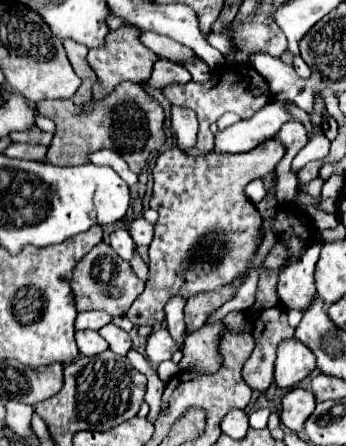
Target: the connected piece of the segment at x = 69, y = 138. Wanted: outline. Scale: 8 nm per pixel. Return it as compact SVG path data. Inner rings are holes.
M66 39L64 49L68 53L68 59L76 71L76 75L82 79L82 85L78 87L76 95L62 101L42 101L36 105L38 113L52 119L56 123L54 139L48 145L48 155L44 161L60 167L68 165L82 165L88 163L88 155L98 149L112 149L124 157L124 161L130 165L134 173L140 173L142 167L148 161L150 151L156 151L164 145L166 137L162 131L164 123L164 111L158 105L156 99L152 99L142 85L138 83L120 83L106 99L98 101L90 113L80 113L80 107L92 99L92 85L96 81L96 73L86 63L88 49L72 39Z

